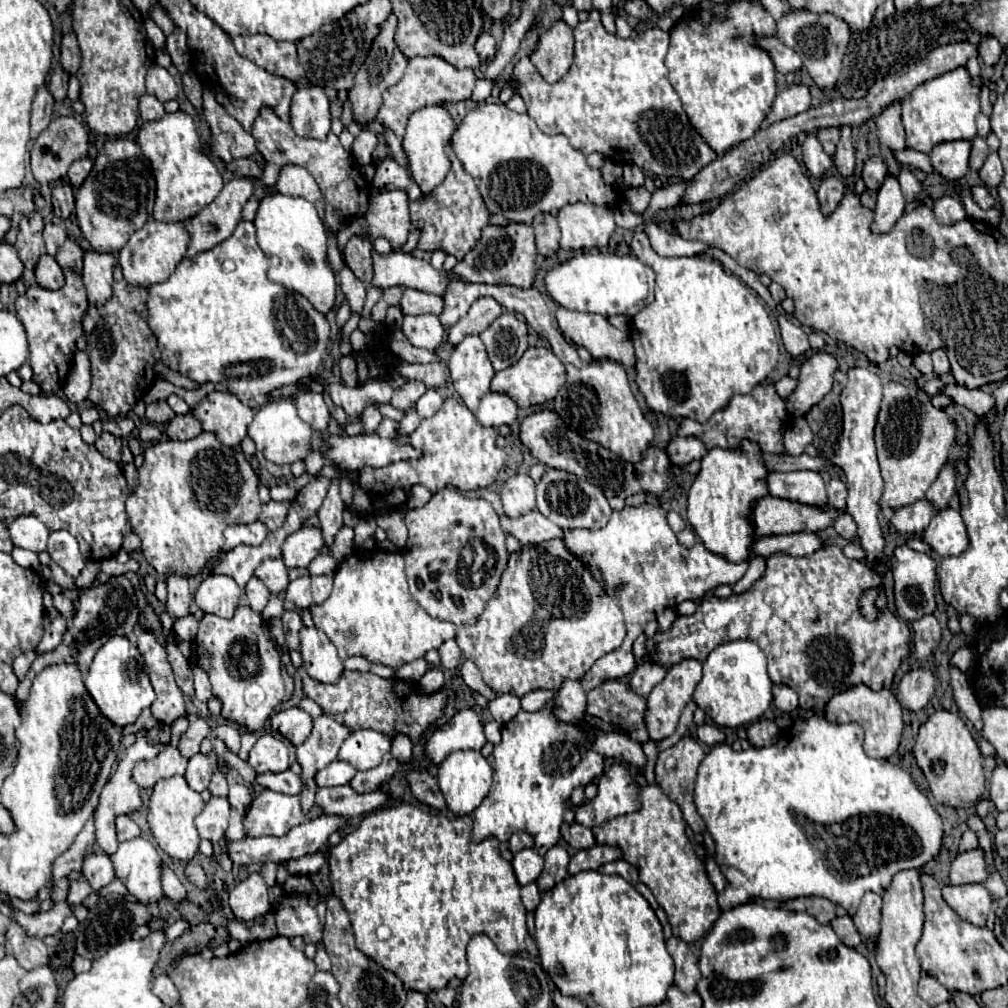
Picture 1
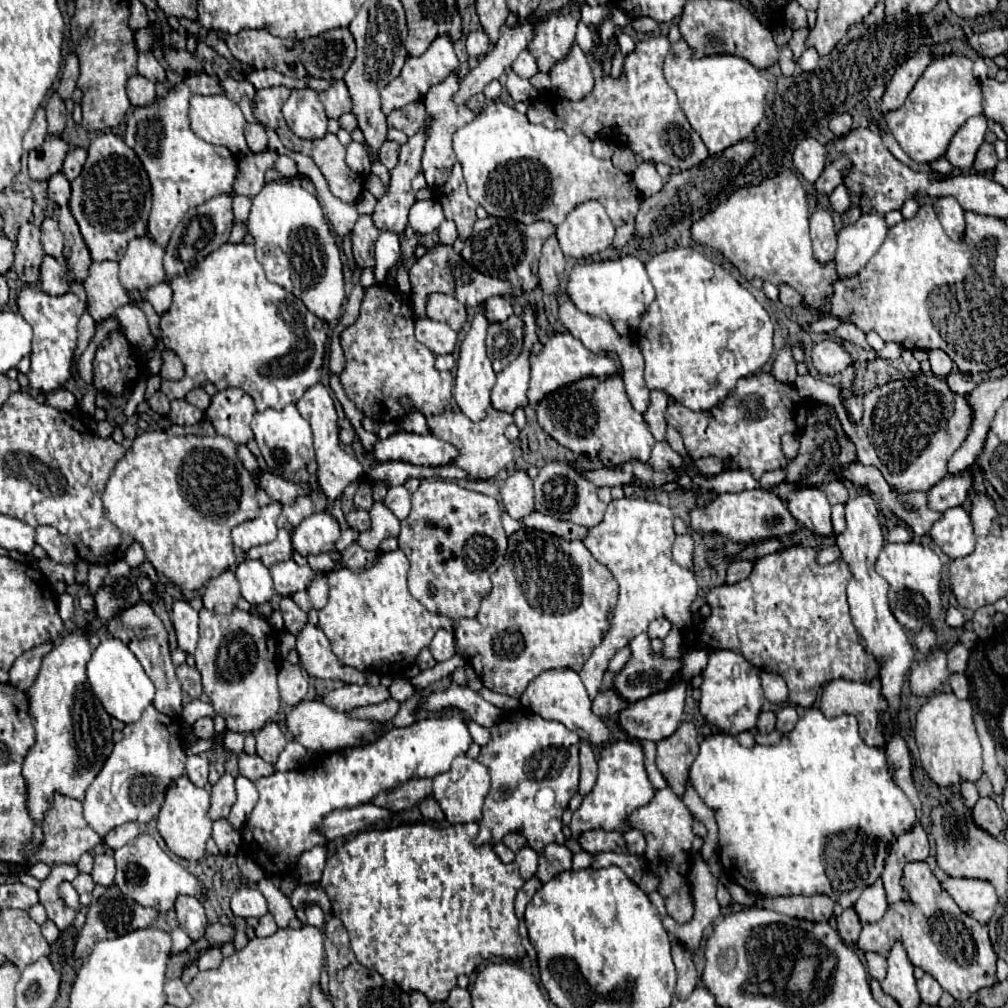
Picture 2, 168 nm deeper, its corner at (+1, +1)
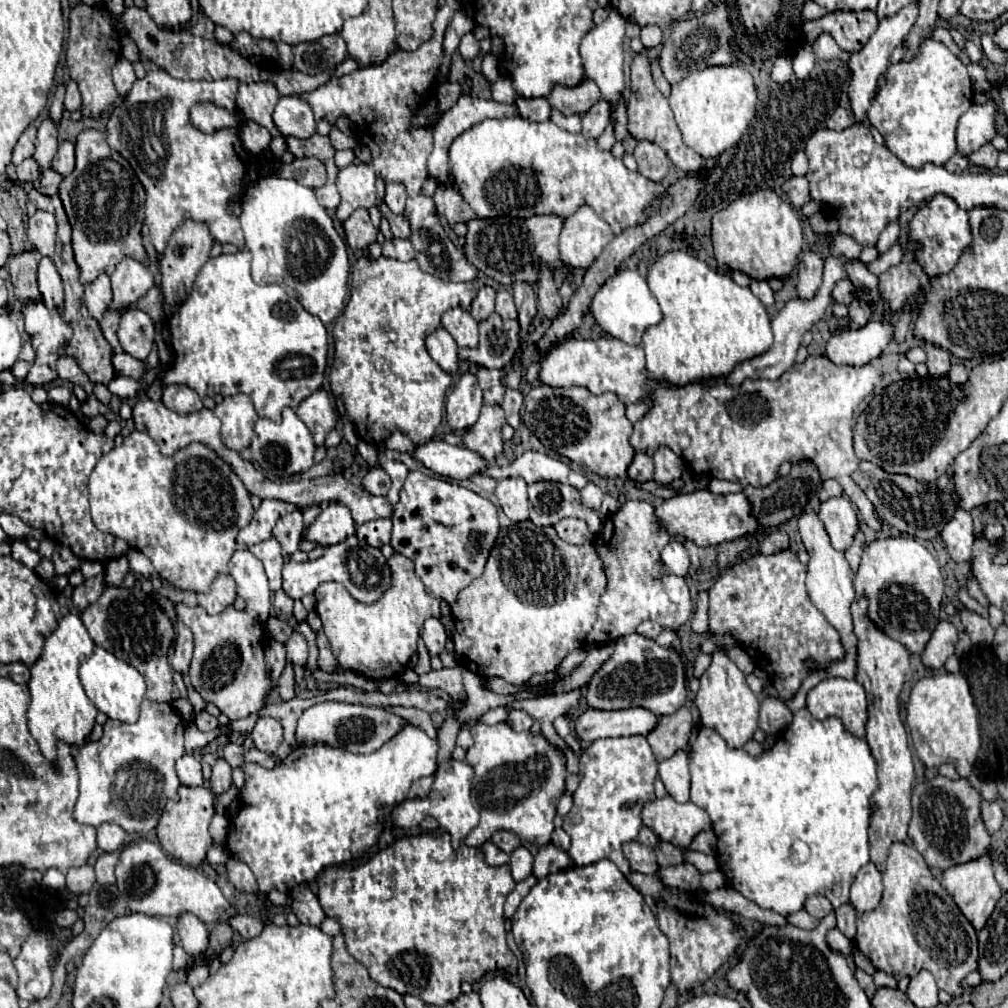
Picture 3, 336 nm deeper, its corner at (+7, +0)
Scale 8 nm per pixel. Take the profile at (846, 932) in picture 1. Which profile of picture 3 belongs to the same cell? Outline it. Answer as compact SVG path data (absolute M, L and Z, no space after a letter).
M841 905L839 909L835 909L837 913L837 929L847 937L853 939L855 937L855 921L857 921L857 911L851 905Z

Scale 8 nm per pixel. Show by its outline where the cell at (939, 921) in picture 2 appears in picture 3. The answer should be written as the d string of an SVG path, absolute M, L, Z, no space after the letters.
M893 843L883 873L883 899L877 909L857 917L855 947L885 973L913 977L921 969L933 973L937 987L951 997L963 993L963 979L977 969L977 933L943 885L931 875L915 847Z

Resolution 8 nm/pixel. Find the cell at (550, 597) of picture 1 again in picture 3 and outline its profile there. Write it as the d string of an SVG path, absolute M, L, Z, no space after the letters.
M521 521L521 523L515 523L511 527L505 527L499 531L497 535L497 541L491 549L491 555L489 555L489 561L485 565L485 571L479 579L475 579L469 587L465 587L461 593L459 593L459 601L451 607L451 617L453 617L453 623L455 623L455 633L453 633L453 643L455 643L455 659L459 665L467 667L469 671L477 673L481 679L489 679L489 677L501 677L505 679L507 683L515 683L515 685L521 685L525 681L529 681L533 675L545 675L545 673L551 673L553 669L557 669L561 665L561 661L575 649L581 649L587 641L587 635L589 635L589 629L593 627L595 619L597 619L597 607L599 607L599 599L601 595L605 593L607 589L607 577L605 577L605 571L603 571L603 563L599 559L599 555L595 553L595 547L591 543L587 545L569 545L565 541L561 541L555 533L553 527L537 527L533 525L531 521Z

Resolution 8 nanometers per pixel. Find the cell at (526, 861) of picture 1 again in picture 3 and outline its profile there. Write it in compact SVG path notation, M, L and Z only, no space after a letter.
M517 847L511 853L509 867L511 867L511 873L513 873L513 879L515 881L523 881L525 877L529 877L531 871L533 871L533 855L529 853L529 849Z

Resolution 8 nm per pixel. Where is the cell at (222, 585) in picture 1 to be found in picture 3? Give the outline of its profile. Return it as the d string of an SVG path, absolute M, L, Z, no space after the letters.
M231 575L215 577L209 593L199 593L197 601L201 607L205 607L211 615L223 613L229 605L235 601L235 581Z

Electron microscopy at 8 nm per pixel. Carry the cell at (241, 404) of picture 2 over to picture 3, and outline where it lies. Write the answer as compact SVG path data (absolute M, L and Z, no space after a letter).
M245 393L225 397L217 407L215 415L221 419L221 441L233 449L241 451L249 447L253 437L253 425L257 421L257 413L253 409L251 397Z

